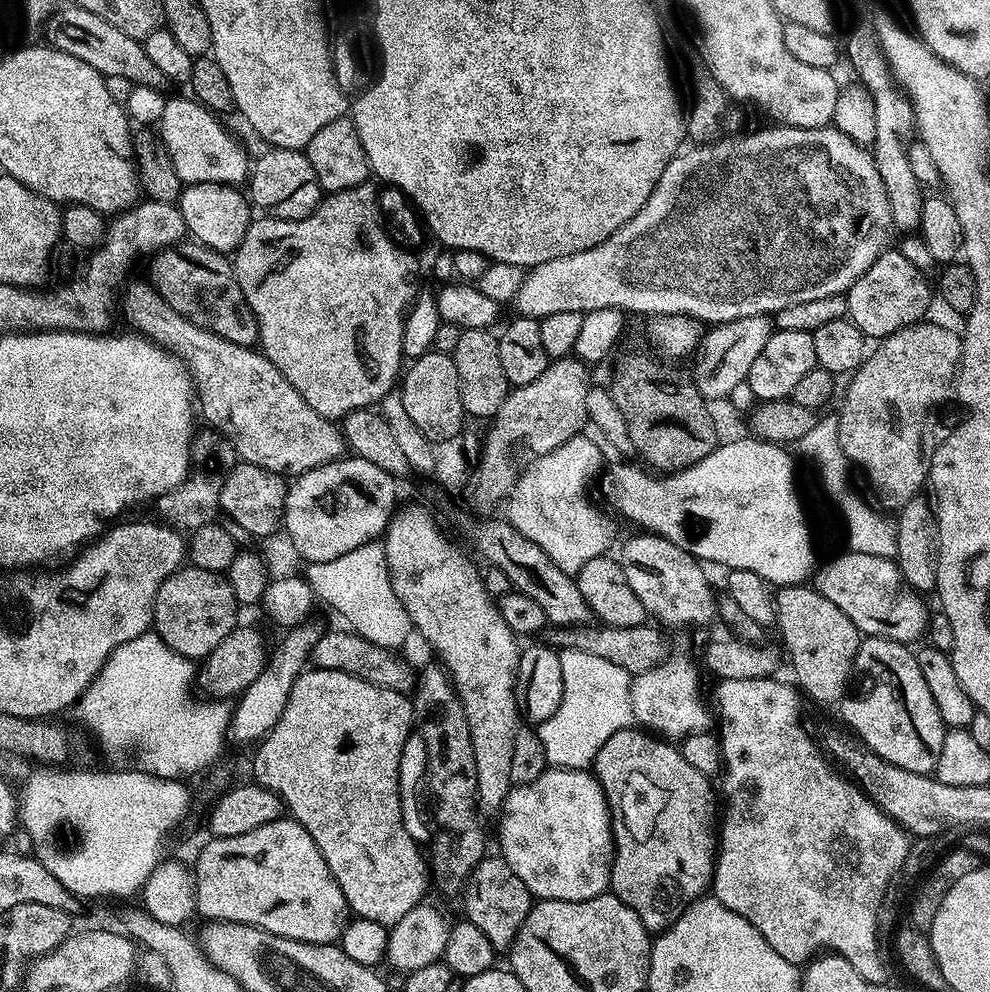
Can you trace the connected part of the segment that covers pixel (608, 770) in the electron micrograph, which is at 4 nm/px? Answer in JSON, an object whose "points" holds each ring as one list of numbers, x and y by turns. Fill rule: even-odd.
{"points":[[629,726,618,730,618,734,610,734,606,742,602,742,602,750,598,750,594,761,594,775,602,786,605,796,615,798,620,796,620,801,615,801,611,809,612,814,612,838,614,841,614,851,612,854,612,883,610,885,611,895,619,898,642,922,642,926,649,934,659,934,664,929,669,928,695,900,701,899,709,891,712,877,716,874,716,854,718,851,718,796,712,793,713,781,704,776,680,753,679,747,673,746,663,738,657,738,647,731,636,726]]}

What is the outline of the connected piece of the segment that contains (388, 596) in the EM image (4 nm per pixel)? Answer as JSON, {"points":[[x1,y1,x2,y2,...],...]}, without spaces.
{"points":[[369,542,342,554,333,560,317,560,307,565,306,579,313,593,320,596,345,620,356,635,389,650,399,649,399,644,413,631,412,619,402,606,398,594,392,589,388,560,379,543]]}

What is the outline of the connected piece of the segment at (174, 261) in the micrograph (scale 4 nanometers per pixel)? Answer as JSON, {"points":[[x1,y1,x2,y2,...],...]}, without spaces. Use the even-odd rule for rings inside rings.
{"points":[[181,242,164,246,151,257,152,277,157,294,178,314,208,332,218,334,243,348,252,348,260,327,238,286,229,257,199,242]]}

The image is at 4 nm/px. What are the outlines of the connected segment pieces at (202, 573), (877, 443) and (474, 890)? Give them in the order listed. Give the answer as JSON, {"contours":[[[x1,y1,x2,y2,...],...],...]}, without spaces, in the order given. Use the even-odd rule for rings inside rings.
{"contours":[[[186,564,168,575,158,588,153,608,153,629,176,652,188,659,200,660,237,627,238,610,239,600,223,573]],[[921,322,918,324,911,324,902,330,898,330,894,334,883,337,879,341,880,344,876,349,869,351,865,355,864,360,855,372,851,373,848,384,848,389,844,392,844,405,838,408,838,415,840,425,838,426,838,438,840,439,842,450,848,461,851,461,856,468,864,468,864,472,868,475,868,480,872,483,874,491,880,495,880,500,888,508,899,510,905,504,917,499,921,495,920,487,925,487,928,478,928,464,926,463,926,448,924,452,924,423,928,420,928,411,931,410,935,404,943,402,954,388,954,381,956,379,956,369,960,367,960,345,962,343,961,337,956,336,948,328,943,328,940,324,928,324,929,322]],[[488,854,468,875,462,889,463,896,463,915,468,921,478,926,478,930,482,930,486,938,490,938,497,950,511,949,514,938,534,903,534,897,530,890,526,890,522,878,518,878,518,874,514,874,514,870,510,870,510,866,499,855]]]}

